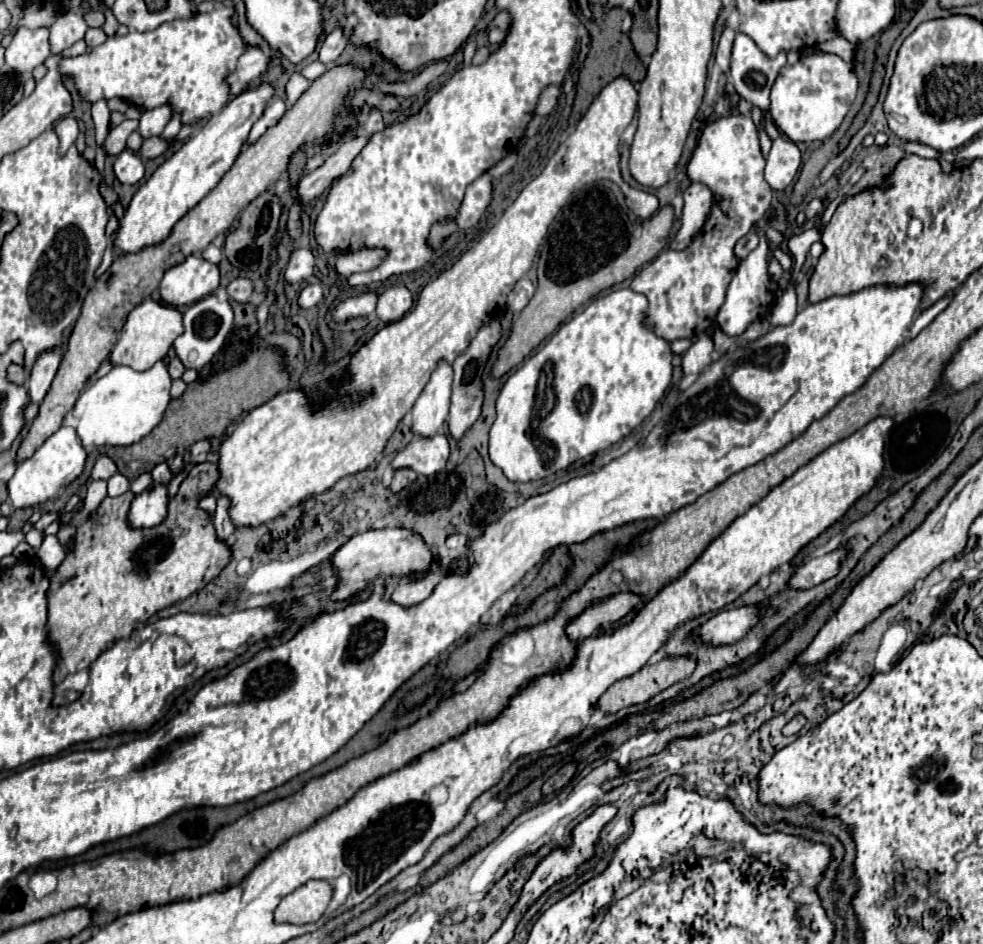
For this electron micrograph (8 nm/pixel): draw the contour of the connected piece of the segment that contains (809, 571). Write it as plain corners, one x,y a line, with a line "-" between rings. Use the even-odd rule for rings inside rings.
848,545
844,547
838,547
830,553
824,553
824,555
816,555
816,557
810,557
804,565
800,565
794,575
788,579
788,589
812,589
828,579
832,579
834,575
840,573
840,567
842,567
842,559
848,555

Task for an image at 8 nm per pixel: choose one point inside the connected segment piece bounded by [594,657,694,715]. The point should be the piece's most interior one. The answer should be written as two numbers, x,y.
649,681

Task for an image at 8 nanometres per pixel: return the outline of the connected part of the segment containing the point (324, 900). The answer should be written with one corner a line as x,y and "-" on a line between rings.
314,879
286,895
274,911
276,923
314,923
318,921
332,899
332,887
328,881

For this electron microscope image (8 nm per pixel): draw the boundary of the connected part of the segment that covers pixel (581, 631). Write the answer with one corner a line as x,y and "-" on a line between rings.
618,593
606,601
600,601
568,625
568,635
572,635
572,641
582,641
600,627
608,627
614,621
622,619
638,603
640,597
634,593

